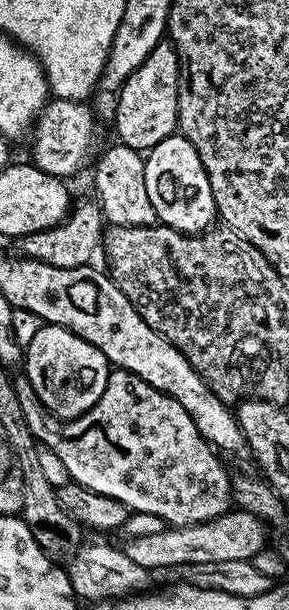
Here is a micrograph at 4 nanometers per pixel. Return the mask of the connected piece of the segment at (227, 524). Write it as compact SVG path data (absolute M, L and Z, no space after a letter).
M231 509L212 521L197 523L191 527L163 526L163 531L150 531L147 535L138 535L130 539L124 547L124 553L136 561L157 572L157 567L181 569L185 563L211 563L212 561L244 561L251 559L267 546L267 524L252 513L241 509Z

